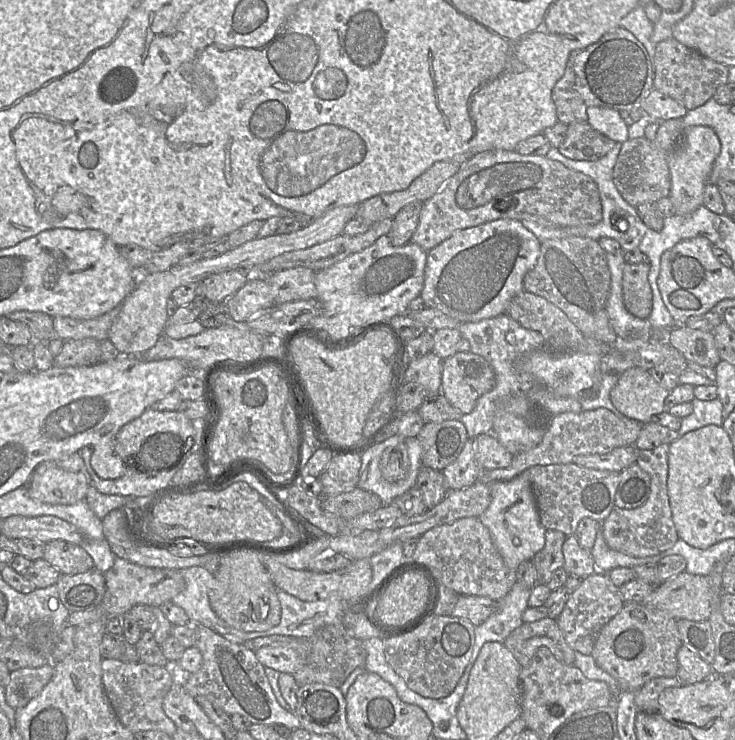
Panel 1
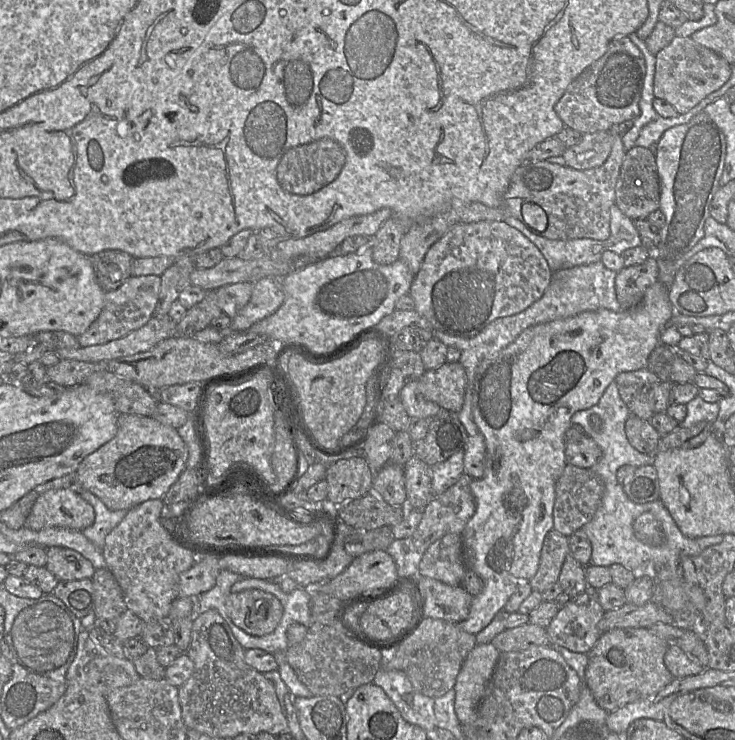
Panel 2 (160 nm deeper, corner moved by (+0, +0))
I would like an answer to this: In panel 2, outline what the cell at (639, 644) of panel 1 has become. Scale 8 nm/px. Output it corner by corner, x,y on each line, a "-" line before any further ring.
620,628
601,635
588,652
586,683
599,707
608,713
660,691
673,676
664,663
669,646
648,628

